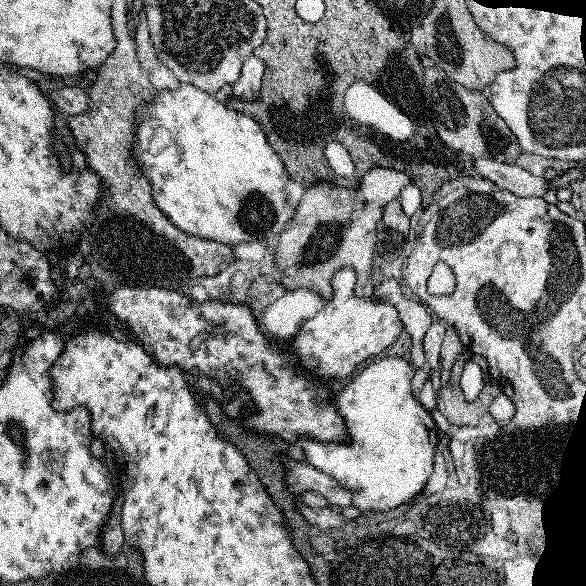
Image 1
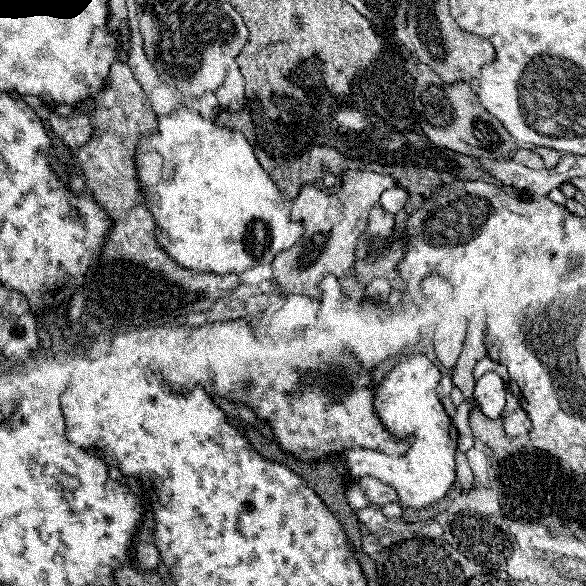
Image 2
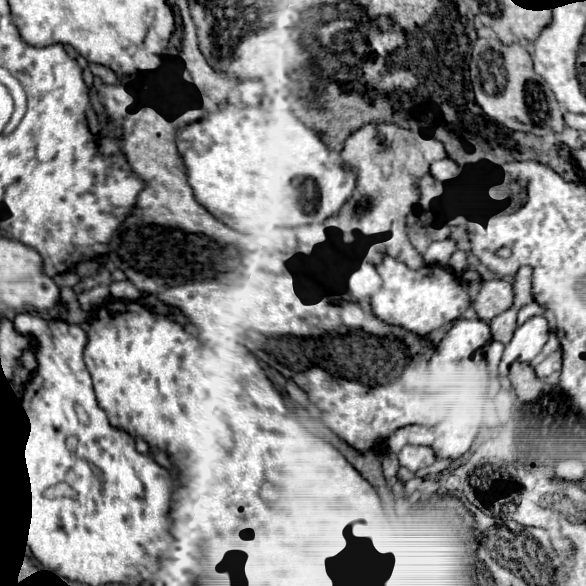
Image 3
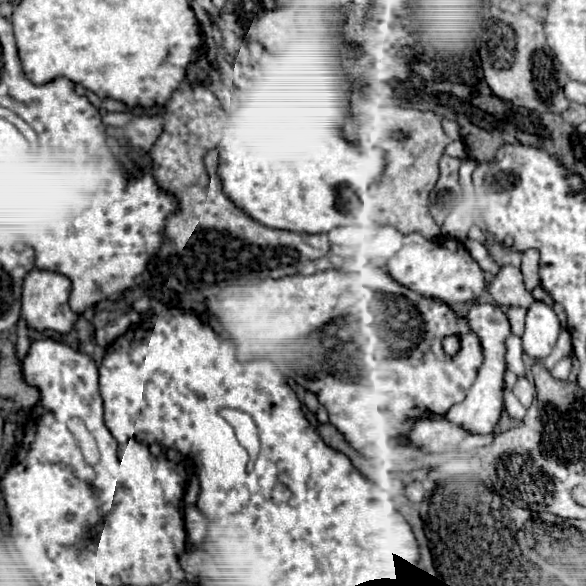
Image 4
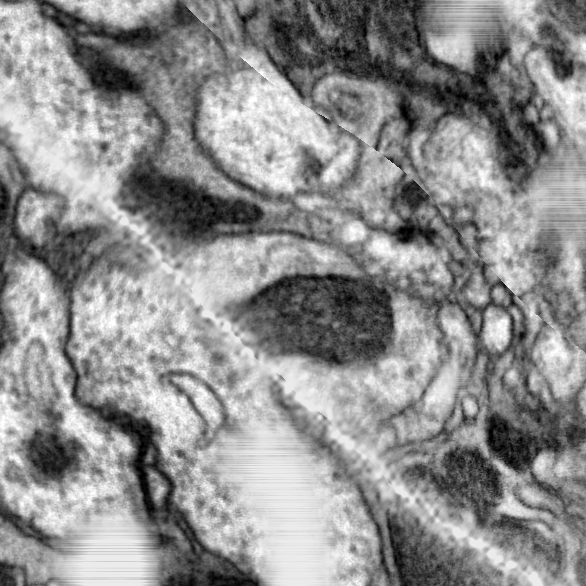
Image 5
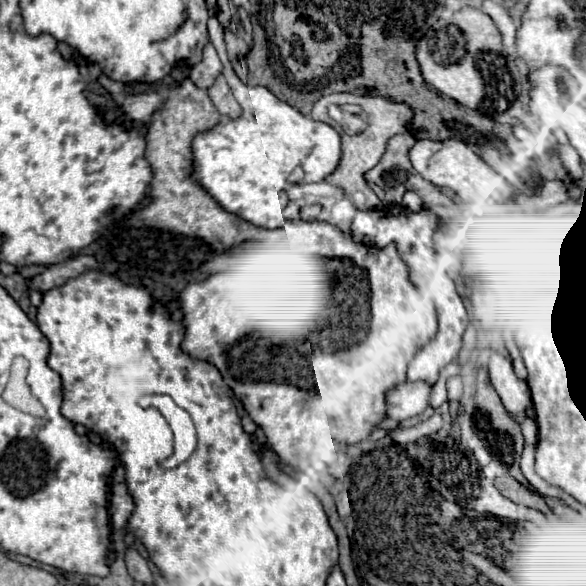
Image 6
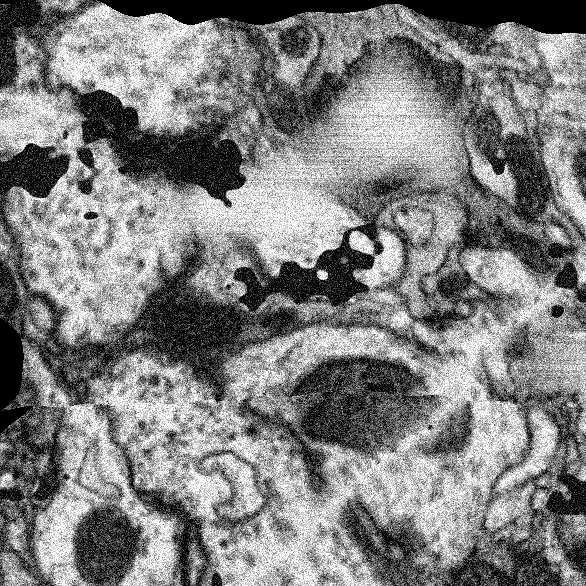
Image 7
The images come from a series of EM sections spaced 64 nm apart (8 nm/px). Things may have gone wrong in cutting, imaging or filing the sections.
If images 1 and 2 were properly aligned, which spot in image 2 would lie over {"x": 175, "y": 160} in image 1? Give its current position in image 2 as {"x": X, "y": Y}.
{"x": 174, "y": 190}

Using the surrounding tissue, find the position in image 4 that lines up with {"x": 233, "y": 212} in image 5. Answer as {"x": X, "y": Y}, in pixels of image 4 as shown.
{"x": 276, "y": 258}

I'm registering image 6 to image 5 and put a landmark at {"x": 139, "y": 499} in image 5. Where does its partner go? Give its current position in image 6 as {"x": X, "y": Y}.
{"x": 100, "y": 515}

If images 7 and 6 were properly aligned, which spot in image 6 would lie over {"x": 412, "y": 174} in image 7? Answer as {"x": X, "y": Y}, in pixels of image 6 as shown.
{"x": 346, "y": 73}

